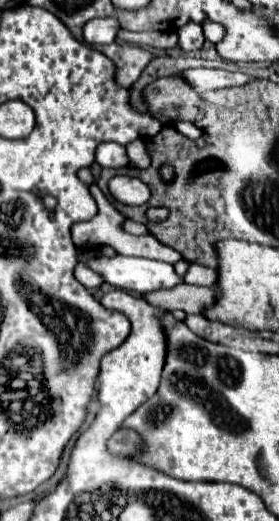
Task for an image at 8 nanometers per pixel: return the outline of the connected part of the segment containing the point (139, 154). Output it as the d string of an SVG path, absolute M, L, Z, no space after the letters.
M141 139L129 143L125 149L127 149L127 155L129 155L129 159L131 159L131 163L133 163L135 167L145 169L145 167L151 165L151 159L149 159L149 155L147 155L147 151L145 151L145 143L143 143Z

